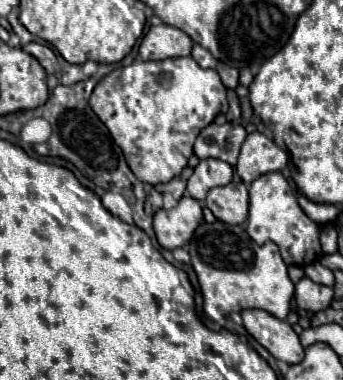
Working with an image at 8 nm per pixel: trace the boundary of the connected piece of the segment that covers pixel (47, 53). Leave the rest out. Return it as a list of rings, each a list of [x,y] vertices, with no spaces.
[[[28,43],[28,45],[24,47],[24,51],[26,51],[26,53],[30,53],[30,55],[34,55],[34,57],[40,61],[40,65],[46,69],[46,73],[50,73],[50,75],[58,75],[58,73],[60,73],[58,59],[56,59],[54,51],[52,51],[48,45]]]

